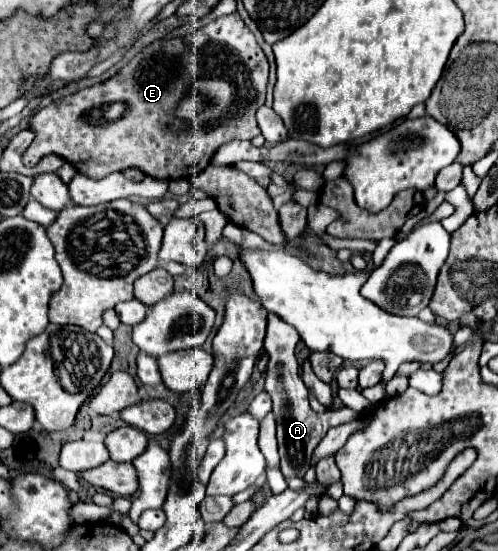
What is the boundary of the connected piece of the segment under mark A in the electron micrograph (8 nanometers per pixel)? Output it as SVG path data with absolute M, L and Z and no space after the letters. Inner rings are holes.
M269 314L267 336L265 336L265 350L269 354L265 390L273 398L273 414L277 418L277 442L279 442L279 454L281 454L281 472L285 478L305 476L311 464L311 454L317 448L319 440L325 436L329 426L339 426L339 424L359 418L359 414L347 406L325 412L325 414L311 410L307 388L303 386L303 380L299 378L299 362L295 360L295 346L299 340L301 336L299 332L295 332L291 324L283 322L277 314Z

